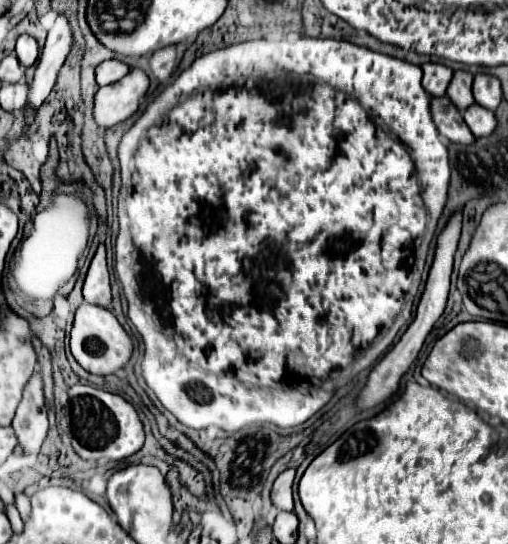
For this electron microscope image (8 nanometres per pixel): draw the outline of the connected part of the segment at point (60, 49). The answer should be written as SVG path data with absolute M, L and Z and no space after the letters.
M57 16L53 28L47 34L45 48L43 48L43 52L35 64L33 82L31 82L29 94L27 94L27 106L21 110L23 126L29 126L35 120L39 106L45 102L45 98L49 96L49 92L55 84L57 72L63 66L63 62L71 50L71 44L73 44L73 38L71 38L67 18Z

